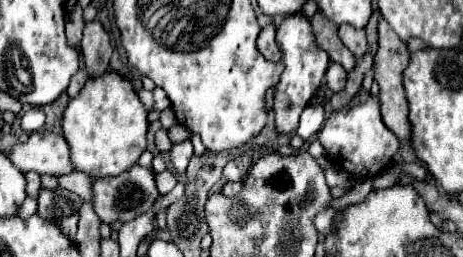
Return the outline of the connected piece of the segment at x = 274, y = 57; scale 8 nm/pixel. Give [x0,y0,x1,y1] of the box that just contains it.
[257,23,283,63]

